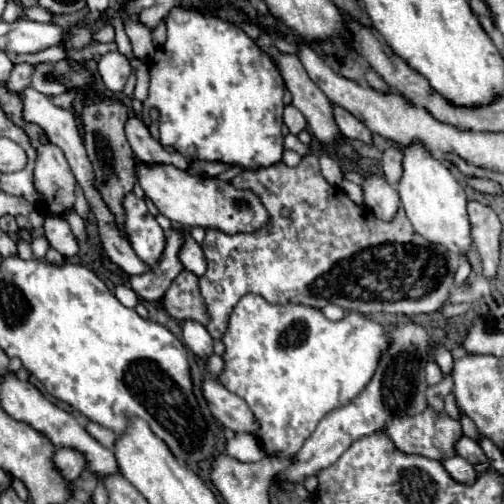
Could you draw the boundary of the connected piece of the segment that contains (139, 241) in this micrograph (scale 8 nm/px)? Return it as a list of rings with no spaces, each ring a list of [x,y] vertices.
[[[133,192],[125,196],[123,206],[127,212],[125,232],[131,242],[131,248],[143,262],[155,268],[165,250],[165,242],[167,242],[165,232],[161,230],[157,220],[149,214],[145,200],[137,198]]]

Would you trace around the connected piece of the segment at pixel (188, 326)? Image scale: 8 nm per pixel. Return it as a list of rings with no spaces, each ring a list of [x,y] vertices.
[[[183,322],[183,342],[203,362],[207,362],[207,358],[213,354],[213,338],[205,326],[197,322]]]

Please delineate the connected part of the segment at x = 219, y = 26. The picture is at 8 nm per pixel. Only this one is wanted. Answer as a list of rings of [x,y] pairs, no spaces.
[[[173,8],[165,18],[167,42],[149,60],[149,98],[143,102],[143,122],[151,126],[151,110],[159,112],[161,144],[173,146],[189,162],[225,162],[239,168],[267,168],[283,156],[283,92],[285,82],[271,58],[241,28],[197,10]]]

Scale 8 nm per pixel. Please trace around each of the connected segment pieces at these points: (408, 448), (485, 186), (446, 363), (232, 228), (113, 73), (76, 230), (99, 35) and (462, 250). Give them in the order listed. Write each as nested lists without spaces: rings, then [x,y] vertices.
[[[427,406],[423,412],[415,414],[415,416],[403,416],[403,418],[391,418],[385,426],[383,426],[385,434],[393,440],[393,444],[397,446],[397,450],[405,452],[405,454],[415,454],[415,456],[425,456],[431,460],[447,460],[457,456],[455,452],[455,444],[459,442],[459,438],[463,436],[461,430],[461,422],[451,418],[447,412],[437,412],[431,406]]]
[[[465,178],[465,182],[467,182],[469,186],[473,186],[475,190],[483,192],[483,194],[501,194],[499,184],[491,182],[491,180],[481,180],[481,178]]]
[[[435,344],[433,356],[435,356],[435,362],[439,364],[439,368],[443,370],[443,374],[447,376],[451,372],[451,368],[453,368],[453,356],[451,356],[451,352],[443,344]]]
[[[137,166],[137,178],[141,182],[143,192],[153,200],[157,210],[173,220],[177,226],[201,226],[219,230],[225,234],[249,234],[265,228],[271,222],[269,212],[261,204],[259,196],[251,190],[235,188],[231,182],[219,178],[195,178],[183,170],[175,170],[175,166]]]
[[[109,52],[99,60],[99,74],[109,90],[121,92],[131,74],[131,64],[123,54]]]
[[[69,210],[69,212],[65,212],[63,214],[63,218],[69,222],[69,226],[71,226],[71,230],[73,230],[73,234],[77,236],[77,240],[85,240],[87,236],[85,236],[85,220],[75,212],[75,210]]]
[[[106,24],[102,28],[97,28],[91,36],[93,36],[95,42],[113,42],[115,40],[115,31],[111,25]]]
[[[407,146],[403,148],[403,156],[403,176],[397,184],[397,192],[415,232],[433,244],[465,256],[473,246],[465,190],[459,186],[451,170],[441,160],[427,154],[427,150],[419,150],[419,146]]]

